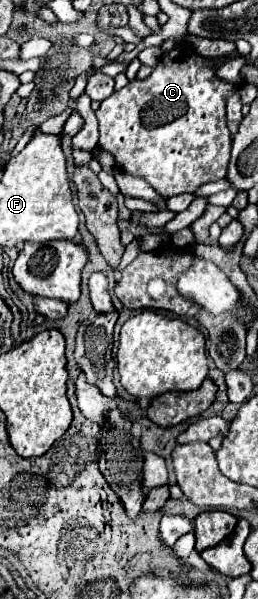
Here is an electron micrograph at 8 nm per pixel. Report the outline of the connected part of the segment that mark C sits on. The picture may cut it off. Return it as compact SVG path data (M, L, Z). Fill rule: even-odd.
M177 45L165 53L145 81L129 81L123 89L113 91L95 111L99 121L99 147L115 157L123 173L145 179L161 197L169 199L179 193L195 193L201 185L217 181L227 175L231 137L225 119L225 105L229 95L239 91L237 83L217 77L217 65L231 61L231 57L201 57L187 45Z

